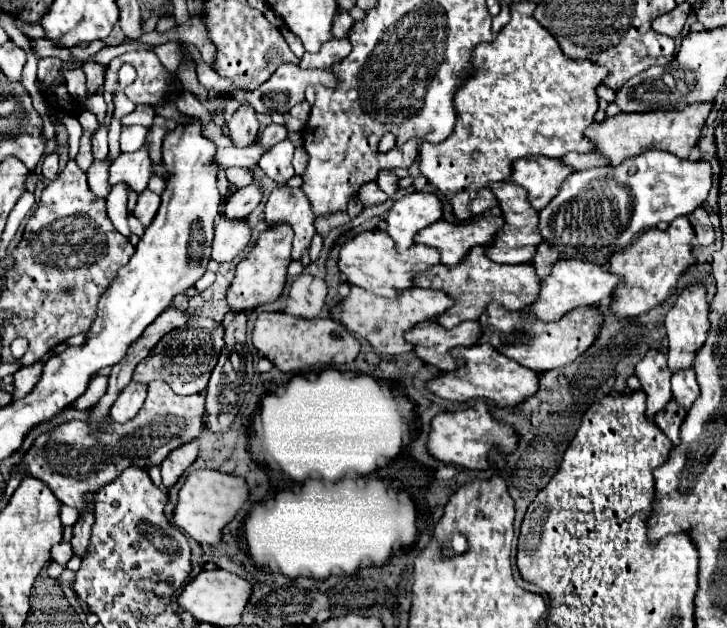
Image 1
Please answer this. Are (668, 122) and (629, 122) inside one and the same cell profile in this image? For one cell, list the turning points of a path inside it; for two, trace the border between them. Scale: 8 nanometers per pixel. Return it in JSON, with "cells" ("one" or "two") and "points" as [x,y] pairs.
{"cells":"one","points":[[651,131]]}

